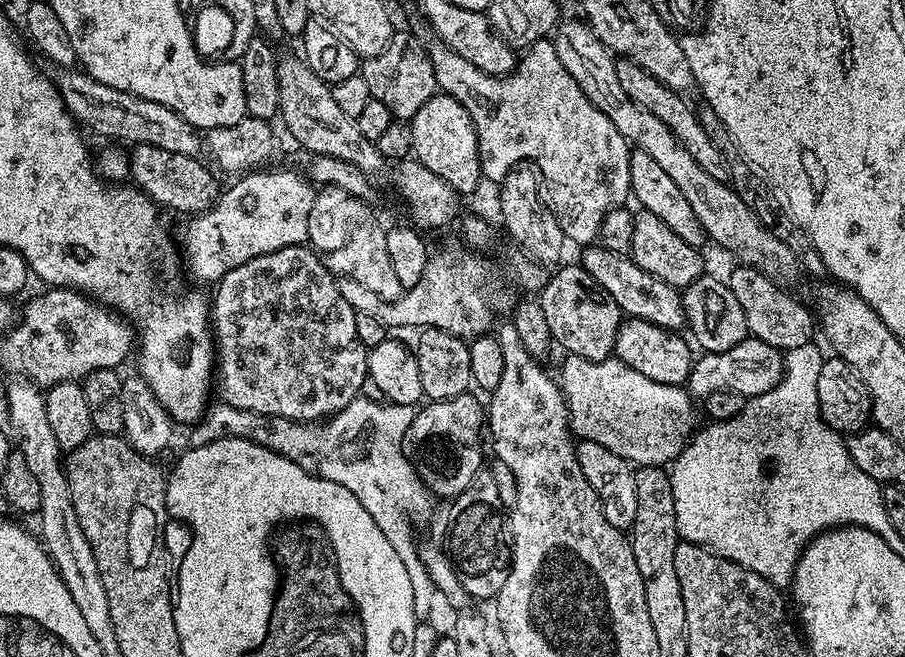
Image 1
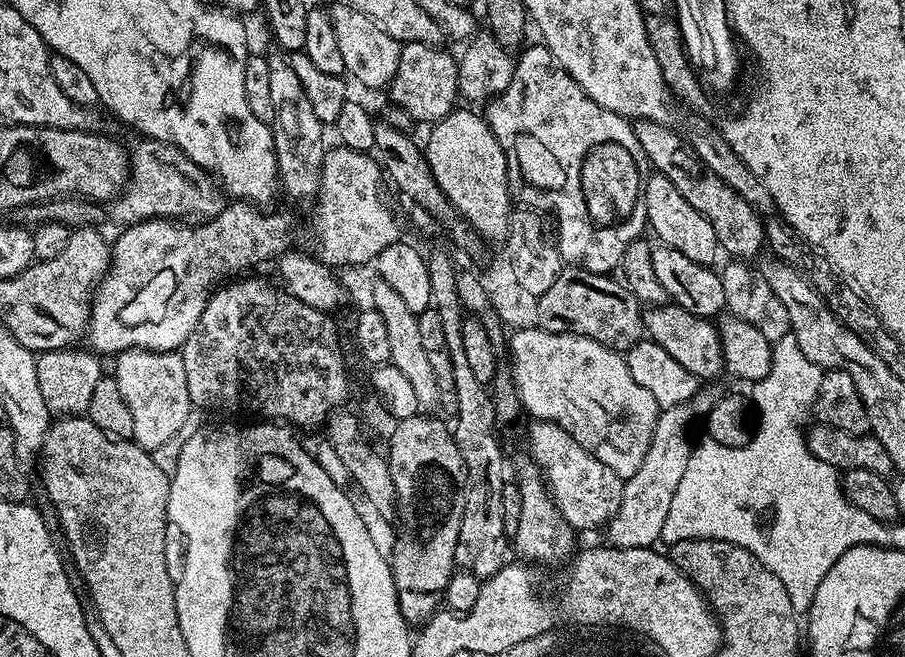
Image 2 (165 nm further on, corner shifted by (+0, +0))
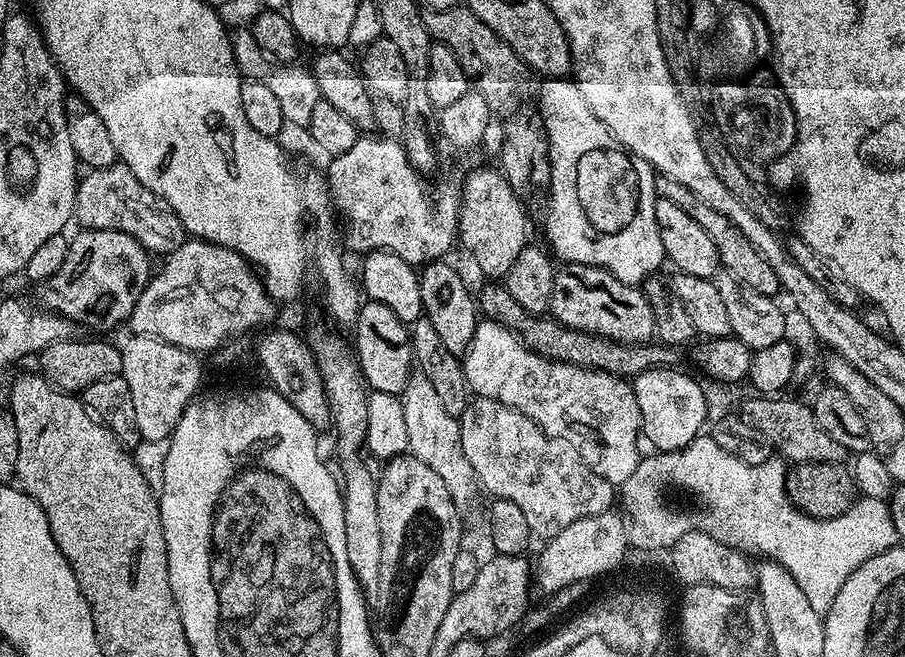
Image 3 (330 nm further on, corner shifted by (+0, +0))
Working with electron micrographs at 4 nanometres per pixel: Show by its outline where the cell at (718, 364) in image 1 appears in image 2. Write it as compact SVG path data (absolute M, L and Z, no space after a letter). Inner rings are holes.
M701 387L685 404L663 409L656 419L650 450L646 450L646 458L642 458L642 466L636 473L624 480L622 502L606 525L607 543L611 547L651 548L660 540L670 502L674 502L678 482L682 482L682 474L686 474L686 462L690 462L694 447L692 423L696 416L698 420L707 414L718 398L717 393L712 393L708 388L711 387Z

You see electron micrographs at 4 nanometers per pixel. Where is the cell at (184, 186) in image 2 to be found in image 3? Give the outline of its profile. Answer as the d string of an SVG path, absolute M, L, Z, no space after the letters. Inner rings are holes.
M117 162L108 168L93 168L85 171L79 177L76 186L74 220L75 223L80 223L81 229L125 232L149 250L155 249L155 244L175 245L178 240L176 232L181 231L179 220L171 210L165 210L163 207L155 208L152 203L154 197L151 190L144 188L142 182L134 178L134 174L125 164Z

